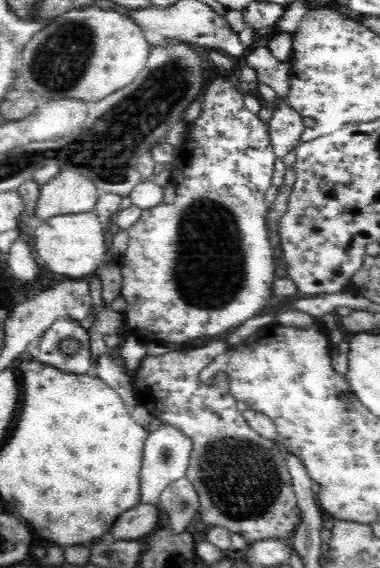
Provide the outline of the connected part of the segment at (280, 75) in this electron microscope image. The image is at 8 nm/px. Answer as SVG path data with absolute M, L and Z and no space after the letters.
M266 43L251 47L244 64L254 68L258 81L273 88L277 98L287 98L289 91L288 63L276 60Z

